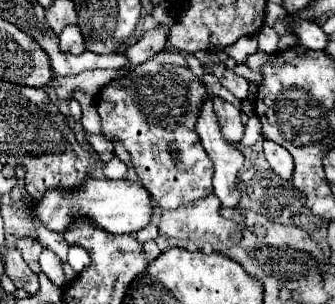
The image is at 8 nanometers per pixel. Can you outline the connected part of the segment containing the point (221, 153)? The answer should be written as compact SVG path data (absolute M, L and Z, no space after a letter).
M204 101L200 111L200 119L196 123L196 133L214 163L214 193L218 195L222 207L236 209L240 203L240 189L238 189L238 171L244 163L244 155L238 147L224 141L220 133L218 119L212 109L212 101Z

